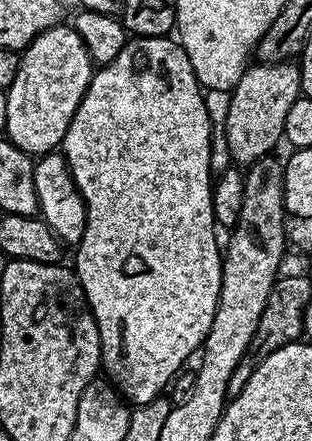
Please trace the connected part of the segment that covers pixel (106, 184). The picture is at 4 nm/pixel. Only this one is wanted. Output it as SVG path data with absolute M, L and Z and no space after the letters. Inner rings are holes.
M146 35L133 37L117 57L105 66L98 66L93 72L93 80L85 90L79 109L75 109L75 117L65 134L63 154L73 174L75 185L85 202L87 225L83 233L83 241L76 244L77 263L75 270L77 280L93 310L93 316L99 329L101 342L101 367L114 387L130 404L146 403L158 398L161 391L170 386L177 378L181 367L193 354L198 354L204 344L207 333L211 329L211 321L215 317L215 309L221 292L221 260L222 248L217 248L218 228L213 218L213 184L214 176L209 176L209 166L213 163L213 127L209 124L209 107L205 104L206 96L191 69L191 61L187 61L187 53L181 48L180 42L173 37Z

